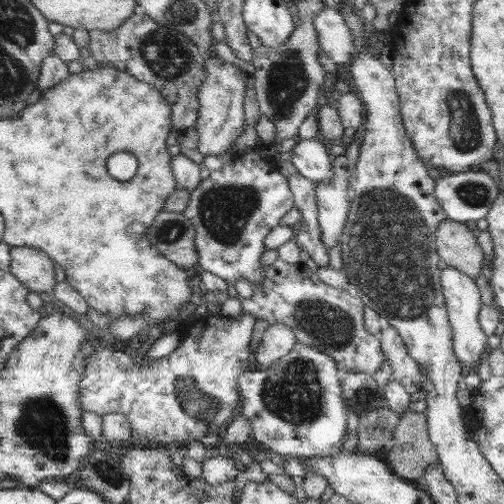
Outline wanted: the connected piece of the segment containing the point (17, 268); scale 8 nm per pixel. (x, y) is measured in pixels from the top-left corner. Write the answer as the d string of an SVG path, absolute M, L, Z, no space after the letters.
M11 247L10 271L32 291L53 293L56 288L53 259L39 248Z

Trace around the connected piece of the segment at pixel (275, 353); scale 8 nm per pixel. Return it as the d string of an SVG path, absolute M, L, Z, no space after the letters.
M275 323L267 325L260 342L255 349L255 363L257 369L264 371L279 358L286 356L296 340L295 335L287 325Z

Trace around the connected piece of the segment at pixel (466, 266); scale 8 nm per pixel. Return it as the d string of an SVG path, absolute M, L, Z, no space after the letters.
M441 220L435 228L434 243L438 257L447 267L455 268L475 280L484 256L476 236L464 223Z

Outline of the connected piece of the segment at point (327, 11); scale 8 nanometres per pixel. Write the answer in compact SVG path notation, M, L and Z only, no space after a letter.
M325 7L321 12L317 12L313 16L313 29L317 33L317 43L319 47L325 53L325 56L329 60L333 60L335 64L347 64L351 62L352 47L353 47L353 35L349 34L349 26L345 17L337 11L337 8Z

